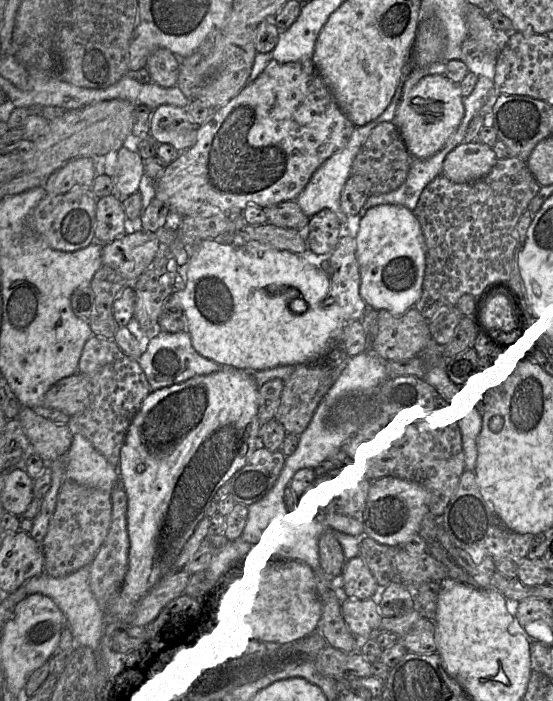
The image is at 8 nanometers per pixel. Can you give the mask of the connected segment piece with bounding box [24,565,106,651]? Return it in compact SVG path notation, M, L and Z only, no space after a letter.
M90 565L61 578L51 577L44 572L27 580L24 588L27 595L43 594L51 598L64 614L66 625L71 629L75 644L96 651L101 643L106 616L91 591L89 575Z

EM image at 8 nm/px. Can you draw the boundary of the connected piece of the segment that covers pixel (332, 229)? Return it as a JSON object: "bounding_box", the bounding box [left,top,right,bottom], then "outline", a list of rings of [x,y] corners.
{"bounding_box":[307,208,344,254],"outline":[[[324,208],[313,215],[308,222],[307,248],[314,254],[330,254],[343,232],[344,226],[337,215]]]}

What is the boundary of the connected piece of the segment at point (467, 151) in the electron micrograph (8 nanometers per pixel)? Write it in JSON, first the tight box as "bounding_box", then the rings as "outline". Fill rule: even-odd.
{"bounding_box":[442,141,497,183],"outline":[[[473,141],[458,145],[445,158],[442,174],[455,183],[468,183],[486,176],[497,161],[491,147]]]}

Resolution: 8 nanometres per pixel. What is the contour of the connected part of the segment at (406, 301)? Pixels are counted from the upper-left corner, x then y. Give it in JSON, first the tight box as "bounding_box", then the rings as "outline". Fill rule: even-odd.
{"bounding_box":[356,204,427,316],"outline":[[[380,204],[369,209],[356,226],[356,257],[360,270],[360,295],[368,308],[387,310],[402,316],[422,295],[427,246],[422,228],[413,211],[402,205]]]}

